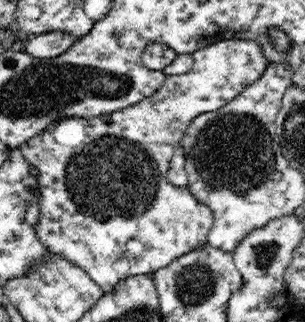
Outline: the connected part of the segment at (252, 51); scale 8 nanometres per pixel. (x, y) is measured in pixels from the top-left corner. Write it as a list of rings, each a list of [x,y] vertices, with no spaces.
[[[227,39],[220,40],[219,43],[210,44],[200,48],[199,51],[190,52],[194,65],[190,70],[169,72],[165,82],[159,87],[159,90],[141,100],[141,102],[123,108],[117,112],[106,113],[105,116],[93,116],[93,118],[69,117],[61,118],[57,122],[53,122],[51,126],[47,126],[43,132],[30,138],[23,146],[20,147],[21,153],[25,160],[29,162],[31,167],[37,169],[37,181],[39,187],[39,214],[38,224],[34,226],[37,236],[41,239],[41,243],[55,255],[67,257],[79,268],[83,268],[85,272],[91,276],[91,280],[95,282],[104,293],[113,291],[113,288],[130,276],[135,275],[151,275],[160,268],[165,268],[173,259],[187,255],[189,251],[196,250],[197,247],[205,244],[209,231],[213,227],[213,212],[197,200],[186,186],[177,187],[170,184],[167,177],[168,165],[171,163],[173,156],[180,151],[182,146],[180,140],[183,138],[190,122],[204,112],[213,112],[223,108],[225,104],[229,104],[239,93],[250,84],[253,84],[267,68],[267,60],[265,55],[261,54],[261,45],[253,40],[237,40]]]

